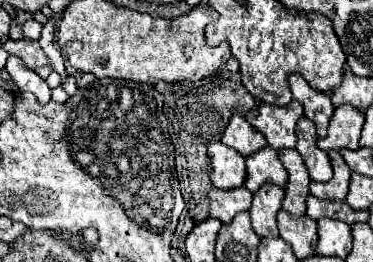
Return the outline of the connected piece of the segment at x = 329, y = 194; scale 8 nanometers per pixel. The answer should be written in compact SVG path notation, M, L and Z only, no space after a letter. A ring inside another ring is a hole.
M328 152L330 160L332 160L332 168L334 168L334 178L326 184L316 184L310 182L310 194L320 198L320 200L344 200L348 194L348 184L350 184L350 168L346 166L344 158L340 156L340 152Z

